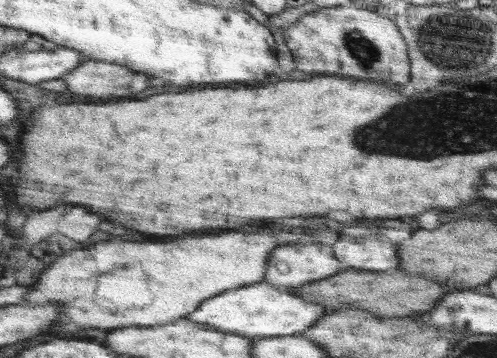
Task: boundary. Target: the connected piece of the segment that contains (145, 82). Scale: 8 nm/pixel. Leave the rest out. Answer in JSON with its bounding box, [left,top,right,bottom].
[62,60,156,97]

